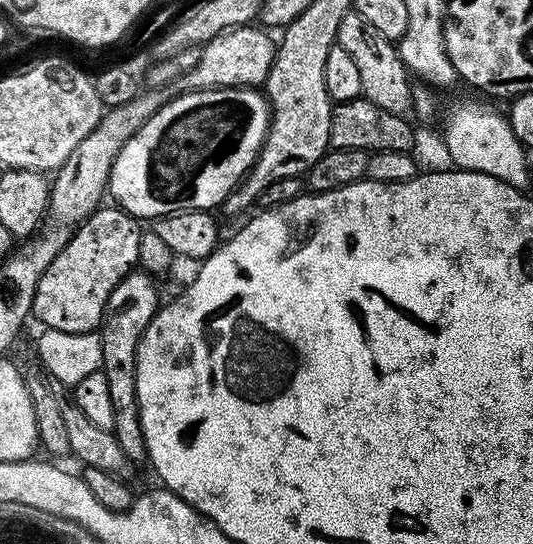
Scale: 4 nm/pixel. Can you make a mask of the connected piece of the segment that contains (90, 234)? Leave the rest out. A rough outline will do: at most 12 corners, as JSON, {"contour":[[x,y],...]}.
{"contour":[[95,210],[40,276],[32,314],[93,331],[139,265],[144,231]]}

